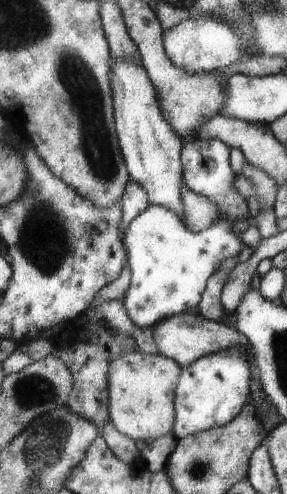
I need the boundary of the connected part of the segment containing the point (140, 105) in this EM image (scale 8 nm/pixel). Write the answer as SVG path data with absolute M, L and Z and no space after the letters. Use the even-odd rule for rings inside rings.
M113 58L111 65L116 126L131 177L134 178L134 182L144 184L144 188L152 198L152 204L174 210L186 223L183 159L185 142L172 124L164 118L157 88L146 70L144 60L128 62Z

